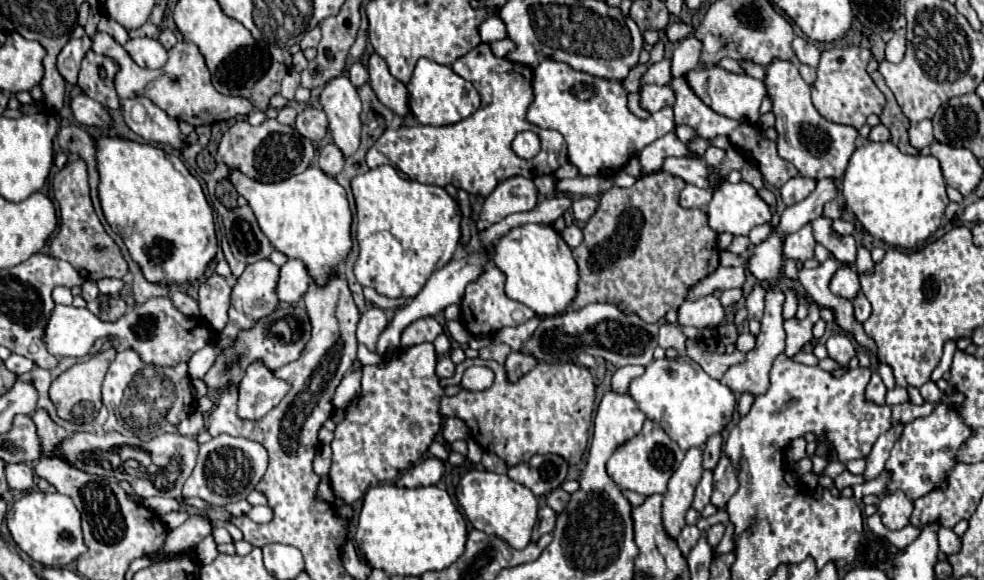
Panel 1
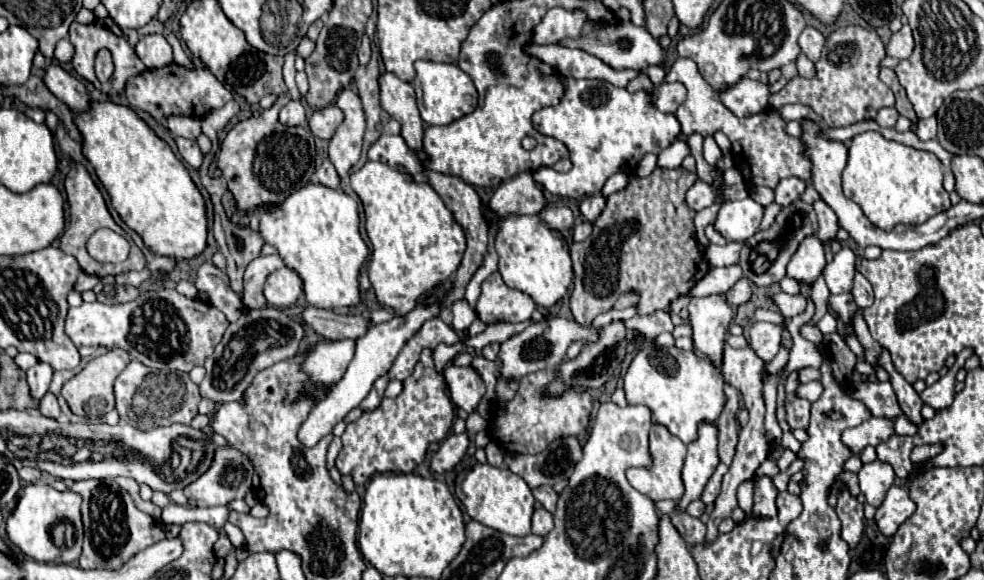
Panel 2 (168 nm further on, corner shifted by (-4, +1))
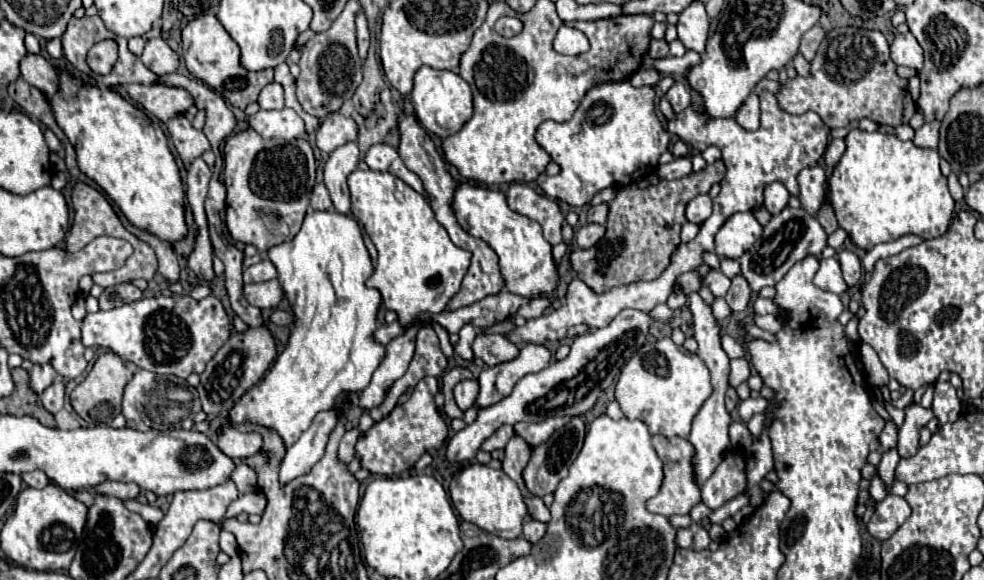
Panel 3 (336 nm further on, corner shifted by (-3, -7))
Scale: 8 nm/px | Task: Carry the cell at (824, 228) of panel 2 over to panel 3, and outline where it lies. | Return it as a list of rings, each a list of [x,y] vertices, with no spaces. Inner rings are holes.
[[[815,165],[815,167],[807,167],[807,169],[801,169],[799,171],[799,187],[801,187],[801,193],[799,193],[799,201],[801,201],[801,207],[805,207],[807,213],[815,215],[817,209],[823,205],[823,185],[827,181],[827,175],[823,171],[823,167]]]

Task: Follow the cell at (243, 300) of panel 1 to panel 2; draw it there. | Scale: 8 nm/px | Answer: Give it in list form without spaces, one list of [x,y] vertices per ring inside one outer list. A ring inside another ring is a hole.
[[[270,255],[270,257],[256,257],[244,273],[244,293],[242,293],[242,303],[246,309],[264,309],[264,281],[266,277],[284,267],[284,261],[280,261],[280,255]]]

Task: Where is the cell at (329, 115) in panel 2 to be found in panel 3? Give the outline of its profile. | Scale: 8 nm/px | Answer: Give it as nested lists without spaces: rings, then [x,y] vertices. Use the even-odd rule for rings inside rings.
[[[331,113],[317,129],[317,147],[325,153],[335,151],[347,141],[357,141],[357,125],[341,113]]]

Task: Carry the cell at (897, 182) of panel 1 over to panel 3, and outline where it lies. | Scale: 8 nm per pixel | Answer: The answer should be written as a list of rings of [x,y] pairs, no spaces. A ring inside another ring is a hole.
[[[851,129],[845,137],[845,145],[845,153],[827,179],[825,203],[833,207],[839,227],[847,231],[855,247],[867,251],[879,243],[895,241],[905,233],[933,239],[941,237],[949,229],[955,201],[947,189],[947,177],[943,177],[939,169],[939,153],[935,149],[921,149],[913,141],[901,141],[897,135],[891,133],[867,133],[861,129]]]

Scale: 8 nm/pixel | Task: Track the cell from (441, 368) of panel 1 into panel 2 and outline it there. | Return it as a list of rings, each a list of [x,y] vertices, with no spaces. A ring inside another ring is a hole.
[[[448,365],[444,369],[444,379],[450,389],[452,403],[466,413],[478,411],[480,405],[480,395],[484,391],[484,383],[480,375],[472,367],[458,367],[458,365]]]

